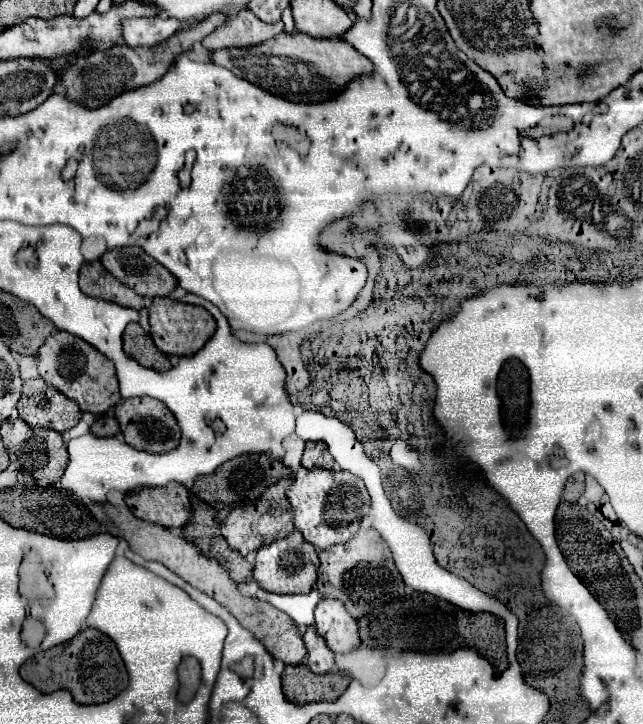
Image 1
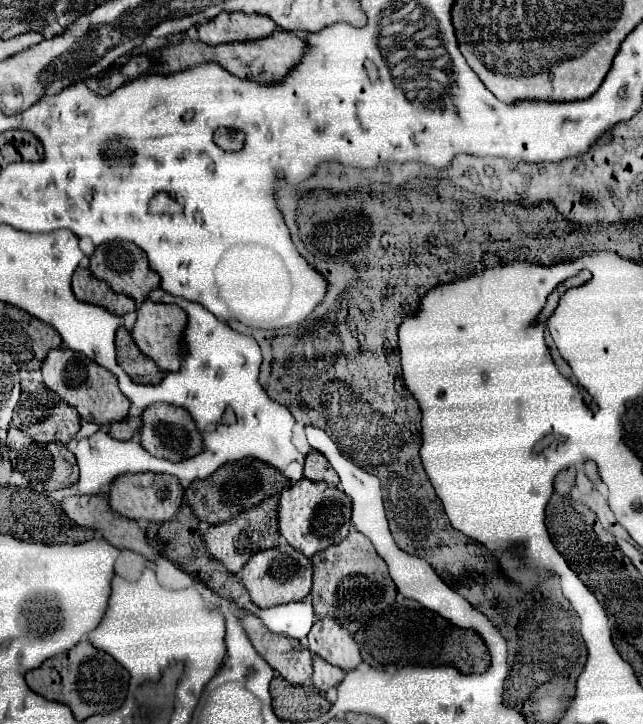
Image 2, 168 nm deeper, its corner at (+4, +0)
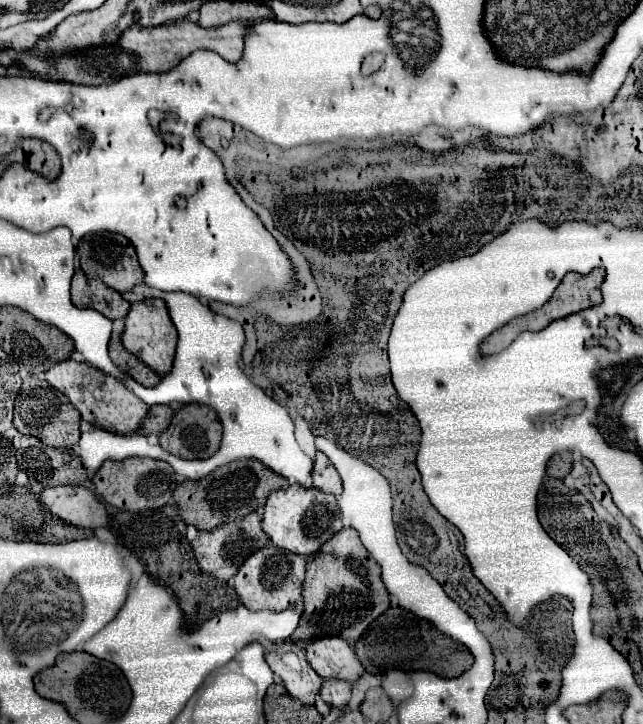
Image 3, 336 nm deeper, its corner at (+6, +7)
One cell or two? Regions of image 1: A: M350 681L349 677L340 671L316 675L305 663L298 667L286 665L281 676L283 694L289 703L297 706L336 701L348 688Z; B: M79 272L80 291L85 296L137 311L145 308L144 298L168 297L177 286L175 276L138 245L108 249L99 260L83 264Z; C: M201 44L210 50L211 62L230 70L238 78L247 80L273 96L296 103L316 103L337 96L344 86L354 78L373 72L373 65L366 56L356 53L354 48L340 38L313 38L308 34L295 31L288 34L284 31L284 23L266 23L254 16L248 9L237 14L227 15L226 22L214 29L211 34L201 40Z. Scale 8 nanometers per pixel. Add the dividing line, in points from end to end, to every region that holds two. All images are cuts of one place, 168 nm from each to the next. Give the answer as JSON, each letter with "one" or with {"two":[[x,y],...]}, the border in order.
{"A":"one","B":{"two":[[98,261],[122,283],[144,297]]},"C":{"two":[[283,31],[253,45],[244,47],[231,46],[210,51]]}}

